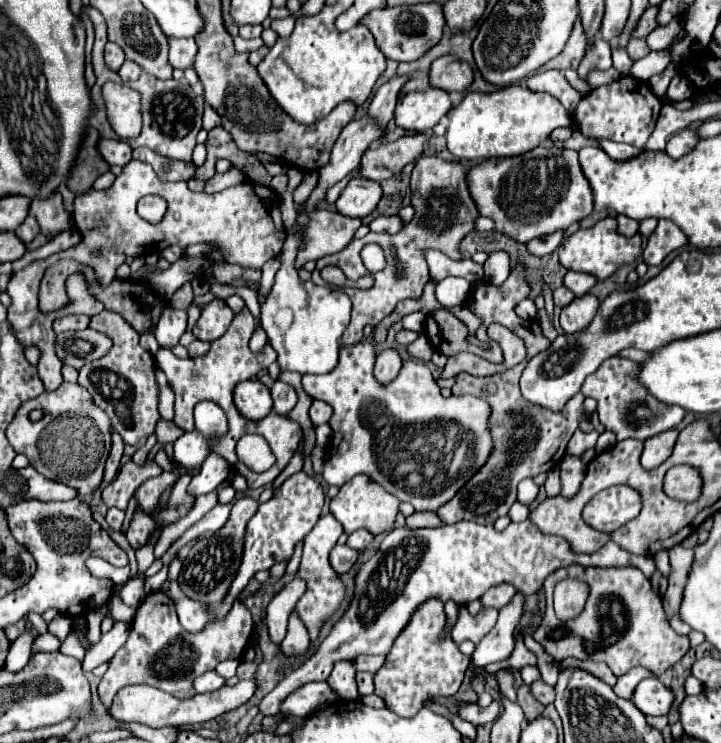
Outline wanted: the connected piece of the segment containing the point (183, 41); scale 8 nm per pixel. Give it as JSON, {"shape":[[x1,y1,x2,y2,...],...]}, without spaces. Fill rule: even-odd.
{"shape":[[170,38,170,64,172,68,192,68,196,56,196,42,192,38]]}

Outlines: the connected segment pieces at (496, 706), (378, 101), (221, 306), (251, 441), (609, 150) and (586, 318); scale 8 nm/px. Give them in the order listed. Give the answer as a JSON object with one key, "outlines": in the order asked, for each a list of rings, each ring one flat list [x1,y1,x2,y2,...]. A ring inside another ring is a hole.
{"outlines":[[[494,700,488,708,480,708,478,704,468,704,460,710,460,718,468,720,474,726,484,726,488,722,494,722,500,712,500,700]],[[412,74,394,76,386,84,382,84,378,88,378,92,374,94,374,98,370,102,370,108,368,108,368,114,374,114,374,118,378,118,378,122,382,122,382,126,386,126,390,122,390,118,394,118,394,108,396,108,396,102,398,102,398,94,410,78,412,78]],[[218,298,202,308,202,314,200,314,192,334,202,342,212,342,228,330,232,318,234,318,234,312,226,306,224,300]],[[242,436,236,446,238,458,254,472,266,472,274,466,274,455,262,436]],[[598,140,598,144,614,160,630,160,630,158,634,158,642,152,642,150,638,150,630,144,618,144,618,142,612,142,612,140]],[[584,294,580,298,574,298,568,306,560,312,560,326,566,334,574,334,578,330,584,330,592,318,596,316,600,300,594,294]]]}

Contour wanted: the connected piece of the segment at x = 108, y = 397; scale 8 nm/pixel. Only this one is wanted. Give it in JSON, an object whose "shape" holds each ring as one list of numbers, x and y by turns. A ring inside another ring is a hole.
{"shape":[[102,310,100,314,92,316,90,328,108,334,114,340,114,346,104,358,80,368,78,384,84,386,92,394,94,404,110,416,112,428,122,436,122,440,134,446,142,436,150,436,156,428,156,422,160,420,158,384,154,380,154,356,138,344,140,334,116,312],[110,374,114,374,114,380,110,380]]}

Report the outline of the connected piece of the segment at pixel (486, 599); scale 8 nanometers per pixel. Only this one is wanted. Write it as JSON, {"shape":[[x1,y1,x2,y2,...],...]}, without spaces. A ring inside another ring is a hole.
{"shape":[[500,584,500,586,490,588,490,590,480,598,480,602,482,602,484,608,496,608,496,610,500,610,502,606,506,606,506,604,510,602,510,598,512,598,516,592,518,592,518,590,516,590,514,586,510,586,510,584]]}

